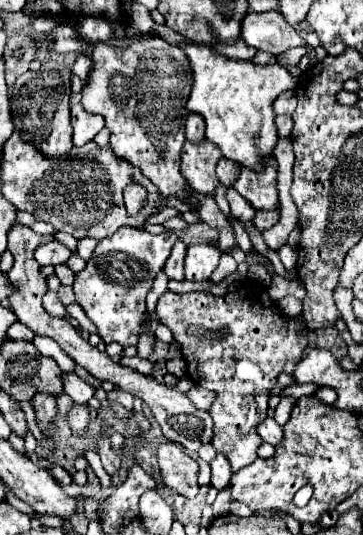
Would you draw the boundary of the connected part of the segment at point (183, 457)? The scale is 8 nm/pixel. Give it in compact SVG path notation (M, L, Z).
M175 443L160 445L157 456L165 487L169 487L175 493L181 493L185 497L195 497L199 493L199 485L197 485L199 467L197 467L197 461L193 461L191 457L181 452Z

